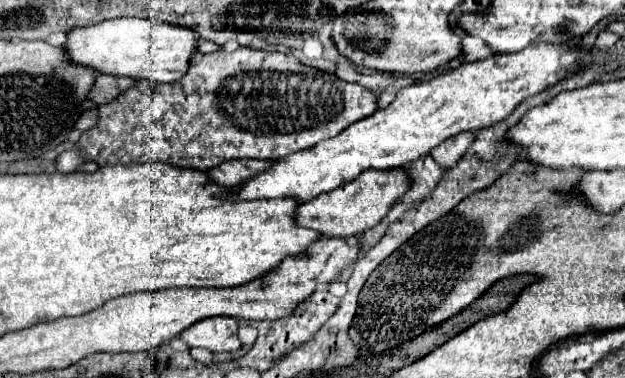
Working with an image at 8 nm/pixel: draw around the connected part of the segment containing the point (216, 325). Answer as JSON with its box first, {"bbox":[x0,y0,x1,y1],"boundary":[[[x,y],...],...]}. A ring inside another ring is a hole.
{"bbox":[179,317,241,353],"boundary":[[[213,317],[207,321],[197,321],[189,329],[185,329],[179,337],[187,343],[189,349],[203,347],[213,353],[237,351],[241,349],[237,329],[239,325],[233,317]]]}

